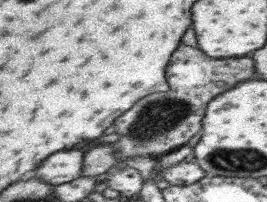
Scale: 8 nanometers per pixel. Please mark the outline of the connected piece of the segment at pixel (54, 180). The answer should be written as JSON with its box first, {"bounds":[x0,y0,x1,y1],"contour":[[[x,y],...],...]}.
{"bounds":[36,148,86,185],"contour":[[[81,148],[54,154],[52,158],[48,158],[48,162],[44,162],[44,166],[40,170],[36,170],[36,176],[53,185],[72,182],[82,177],[85,158],[86,154],[82,152]]]}

